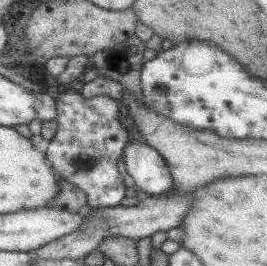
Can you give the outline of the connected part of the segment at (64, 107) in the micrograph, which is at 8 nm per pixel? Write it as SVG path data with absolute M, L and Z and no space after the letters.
M77 86L60 92L57 106L59 130L53 140L44 144L53 169L88 194L89 207L121 206L128 185L124 183L123 153L130 135L120 121L120 100L110 96L86 99Z

